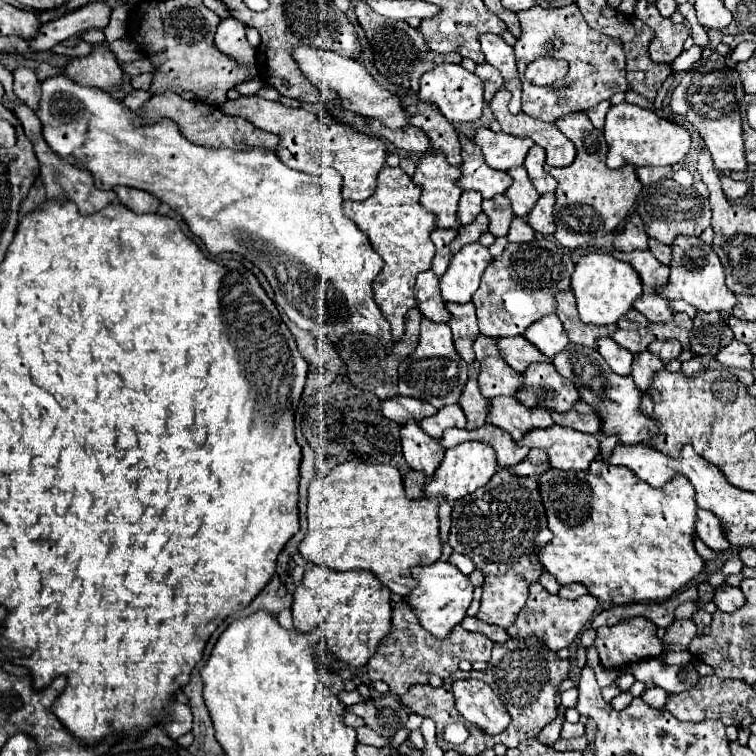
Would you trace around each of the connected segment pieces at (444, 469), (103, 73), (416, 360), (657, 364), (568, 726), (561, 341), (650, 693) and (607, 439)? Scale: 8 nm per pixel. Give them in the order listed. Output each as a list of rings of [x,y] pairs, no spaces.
[[[463,442],[463,444],[459,444],[455,448],[449,448],[445,452],[445,458],[443,458],[441,466],[435,470],[433,478],[425,484],[423,492],[425,492],[425,496],[459,500],[465,494],[471,494],[477,488],[485,486],[495,472],[497,472],[497,458],[495,458],[495,452],[491,450],[491,446],[481,444],[481,442]]]
[[[101,42],[97,44],[87,56],[77,56],[69,62],[69,66],[65,68],[65,76],[71,78],[73,82],[79,82],[81,86],[95,86],[99,90],[109,90],[111,86],[119,86],[121,84],[121,78],[123,78],[123,72],[117,64],[117,58],[115,54],[111,52],[109,44],[107,42]]]
[[[427,318],[421,320],[419,344],[411,356],[399,364],[399,394],[429,402],[435,408],[443,408],[459,402],[459,394],[467,382],[467,362],[463,362],[453,346],[451,328]]]
[[[643,350],[639,354],[635,354],[635,360],[633,360],[633,368],[631,368],[631,376],[637,384],[637,388],[641,392],[647,390],[647,386],[651,384],[651,378],[653,378],[653,372],[655,370],[663,370],[663,362],[659,360],[659,356]]]
[[[565,722],[563,724],[563,730],[561,730],[561,738],[577,738],[577,736],[583,736],[585,734],[585,728],[581,722]]]
[[[547,314],[541,320],[533,322],[523,332],[523,336],[547,358],[553,358],[555,354],[559,354],[559,350],[563,350],[569,344],[569,338],[567,338],[557,314]]]
[[[645,688],[643,690],[643,694],[641,694],[641,698],[649,704],[649,706],[653,706],[653,708],[665,708],[665,698],[667,698],[667,694],[665,694],[665,690],[659,690],[659,688]]]
[[[617,435],[611,436],[599,436],[598,440],[600,442],[600,455],[602,458],[608,458],[609,454],[611,454],[613,448],[616,446],[618,442]]]

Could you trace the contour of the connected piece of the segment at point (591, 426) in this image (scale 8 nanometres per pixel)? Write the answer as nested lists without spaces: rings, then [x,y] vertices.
[[[577,400],[575,406],[569,412],[563,412],[563,414],[553,412],[551,416],[553,416],[555,424],[559,424],[559,426],[567,426],[567,428],[587,432],[587,434],[593,434],[593,436],[601,434],[601,430],[599,430],[601,428],[601,424],[599,424],[601,418],[597,416],[595,408],[589,406],[583,400]]]

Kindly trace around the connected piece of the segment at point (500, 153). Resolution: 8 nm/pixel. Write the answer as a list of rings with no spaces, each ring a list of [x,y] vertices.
[[[479,128],[475,132],[475,144],[481,146],[487,166],[501,172],[521,166],[533,146],[529,138],[517,138],[503,132],[493,132],[489,128]]]

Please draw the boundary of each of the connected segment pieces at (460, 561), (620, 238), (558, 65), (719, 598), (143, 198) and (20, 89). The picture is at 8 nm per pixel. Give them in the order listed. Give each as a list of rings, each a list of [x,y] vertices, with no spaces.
[[[453,552],[453,554],[449,556],[449,562],[451,562],[455,568],[459,568],[463,574],[467,574],[467,576],[475,570],[475,566],[469,562],[469,558],[463,556],[463,554],[457,554],[457,552]]]
[[[637,214],[629,216],[625,220],[625,226],[621,232],[615,234],[615,240],[613,240],[613,246],[617,250],[623,250],[623,252],[633,252],[633,250],[649,250],[647,246],[647,234],[645,234],[645,228],[643,228],[643,222]]]
[[[539,58],[535,62],[531,62],[531,66],[527,66],[525,70],[525,78],[529,82],[535,82],[537,86],[551,86],[553,82],[565,78],[569,66],[563,60],[555,60],[555,58]]]
[[[721,584],[719,588],[715,588],[713,592],[713,602],[717,604],[719,610],[723,612],[735,612],[739,606],[743,606],[745,602],[745,596],[739,588],[735,586],[729,586],[729,584]]]
[[[117,186],[113,188],[115,194],[117,194],[117,200],[133,210],[135,214],[147,214],[147,212],[157,212],[159,208],[159,200],[155,200],[155,196],[151,196],[149,192],[143,192],[143,190],[135,190],[135,188],[127,188],[127,186]]]
[[[17,68],[17,72],[13,72],[13,76],[15,76],[15,84],[13,84],[15,94],[31,110],[37,110],[39,108],[39,98],[41,98],[41,86],[39,86],[39,80],[37,80],[35,72],[29,70],[29,68]]]

